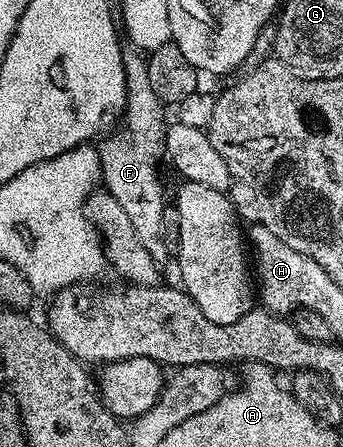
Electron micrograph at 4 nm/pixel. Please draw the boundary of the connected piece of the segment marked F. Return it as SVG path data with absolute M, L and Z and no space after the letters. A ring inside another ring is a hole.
M130 52L125 59L125 111L123 122L125 130L110 141L102 140L99 145L101 154L101 181L104 192L109 193L127 211L127 219L131 219L131 227L135 227L135 235L143 247L159 263L171 253L162 234L163 211L167 208L165 189L157 178L157 156L163 153L162 142L165 140L167 121L161 118L163 103L159 95L151 87L151 79L147 75L148 60L140 52Z

